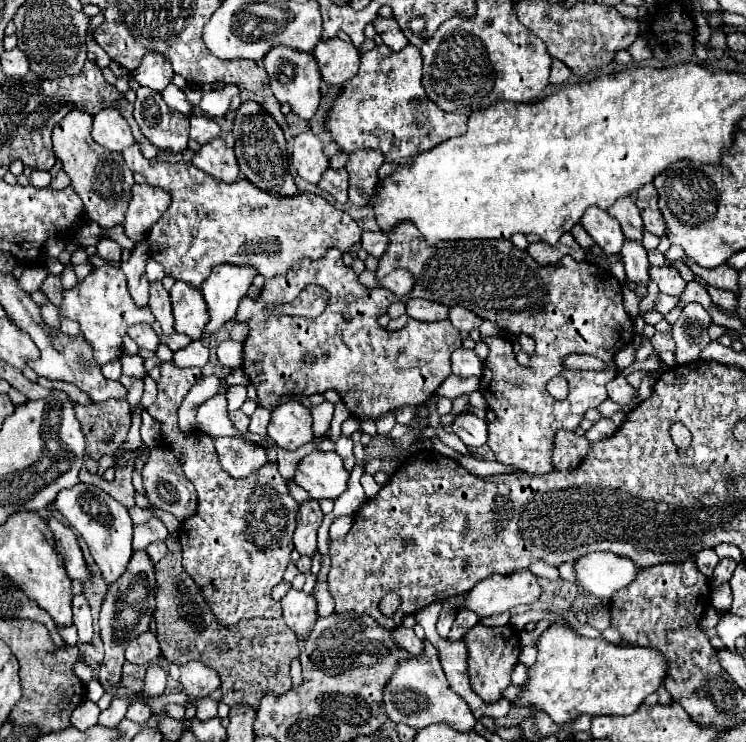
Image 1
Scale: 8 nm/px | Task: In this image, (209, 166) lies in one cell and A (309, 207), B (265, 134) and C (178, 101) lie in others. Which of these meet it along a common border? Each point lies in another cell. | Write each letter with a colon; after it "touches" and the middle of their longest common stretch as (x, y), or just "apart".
A: touches (213, 177)
B: touches (237, 161)
C: apart

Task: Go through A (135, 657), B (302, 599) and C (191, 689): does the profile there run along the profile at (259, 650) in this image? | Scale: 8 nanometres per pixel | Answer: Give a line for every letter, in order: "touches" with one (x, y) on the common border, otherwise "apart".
A: touches (158, 644)
B: touches (291, 629)
C: touches (209, 667)

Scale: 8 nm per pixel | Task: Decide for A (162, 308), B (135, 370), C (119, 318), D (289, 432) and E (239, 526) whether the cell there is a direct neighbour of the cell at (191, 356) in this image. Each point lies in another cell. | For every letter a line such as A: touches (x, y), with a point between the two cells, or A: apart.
A: apart
B: apart
C: apart
D: apart
E: touches (184, 367)

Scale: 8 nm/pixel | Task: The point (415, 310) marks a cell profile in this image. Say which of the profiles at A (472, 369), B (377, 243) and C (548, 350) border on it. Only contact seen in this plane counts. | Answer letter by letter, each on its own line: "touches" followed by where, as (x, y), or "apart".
A: apart
B: apart
C: touches (428, 299)

